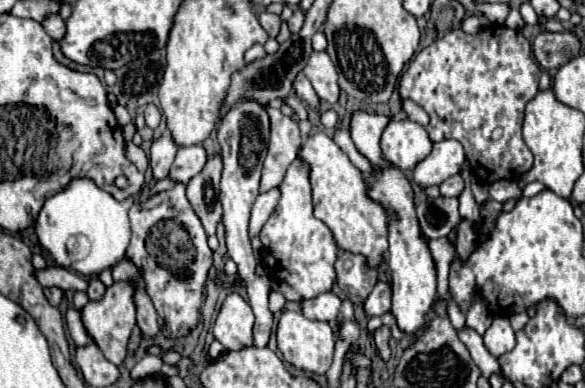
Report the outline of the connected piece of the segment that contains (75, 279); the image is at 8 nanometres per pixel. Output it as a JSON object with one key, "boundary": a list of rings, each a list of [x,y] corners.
{"boundary":[[[46,267],[36,271],[36,279],[42,287],[58,287],[58,289],[74,289],[74,291],[86,291],[88,283],[84,277],[62,269],[62,267]]]}

